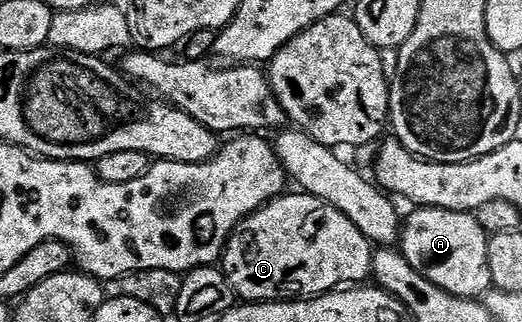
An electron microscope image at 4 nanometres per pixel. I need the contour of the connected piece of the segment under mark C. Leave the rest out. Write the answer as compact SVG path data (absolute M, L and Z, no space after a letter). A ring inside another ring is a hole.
M294 191L294 194L283 195L269 201L262 208L254 212L253 217L247 217L241 225L238 226L233 237L226 243L225 249L222 251L222 260L220 268L222 274L228 279L228 283L234 289L235 294L243 302L246 303L269 303L272 301L293 301L295 299L309 299L311 297L321 297L324 293L333 293L341 290L343 287L354 287L371 276L370 263L372 260L372 242L358 230L351 221L340 211L336 211L336 207L332 207L327 201L321 201L310 194L301 191Z

